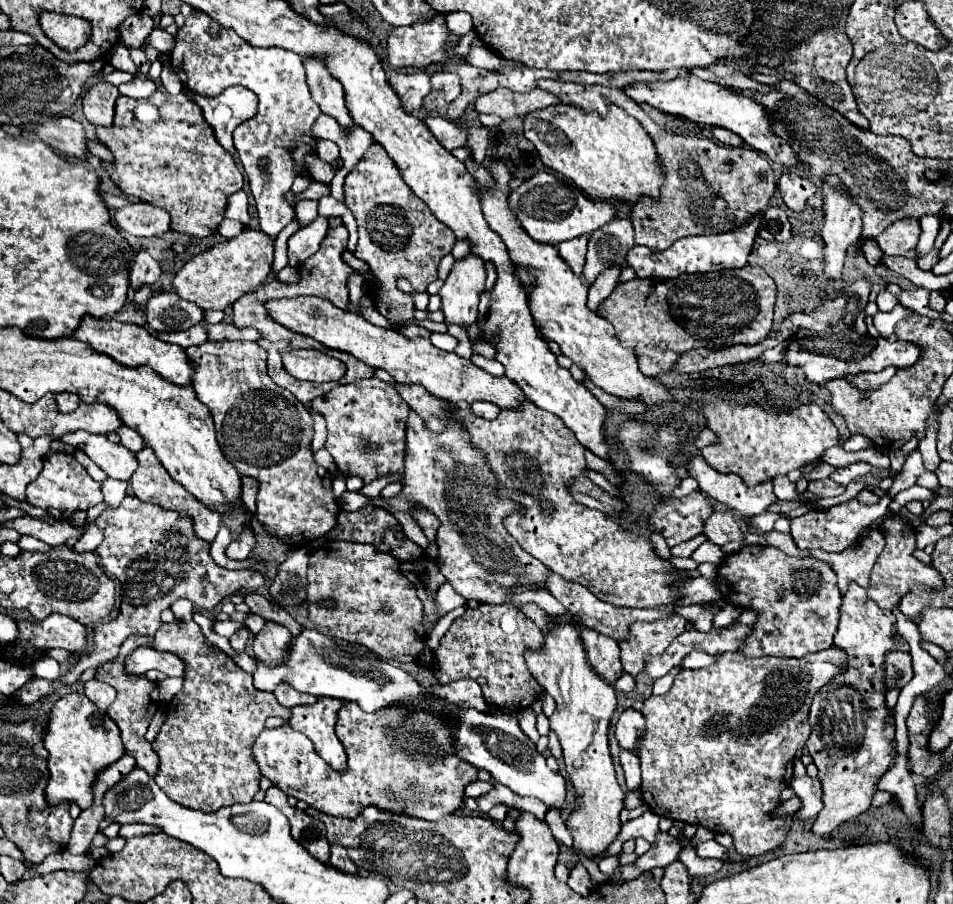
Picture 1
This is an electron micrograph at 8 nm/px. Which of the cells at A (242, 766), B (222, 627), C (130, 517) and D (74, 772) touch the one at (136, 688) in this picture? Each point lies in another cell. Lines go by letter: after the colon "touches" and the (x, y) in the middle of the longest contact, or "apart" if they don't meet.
A: touches (158, 759)
B: apart
C: touches (122, 643)
D: touches (118, 730)

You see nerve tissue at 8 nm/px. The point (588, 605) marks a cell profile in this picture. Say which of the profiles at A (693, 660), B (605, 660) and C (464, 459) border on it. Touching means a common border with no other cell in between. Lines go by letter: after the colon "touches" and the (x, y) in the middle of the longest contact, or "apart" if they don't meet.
A: apart
B: touches (601, 634)
C: touches (547, 579)

